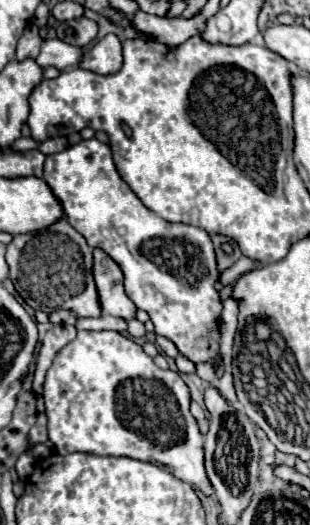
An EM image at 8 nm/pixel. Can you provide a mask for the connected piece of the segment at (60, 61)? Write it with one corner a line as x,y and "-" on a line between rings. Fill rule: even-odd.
46,40
42,44
42,50
36,58
36,64
42,68
54,66
58,70
64,70
66,66
76,66
80,62
80,48
74,48
62,40

